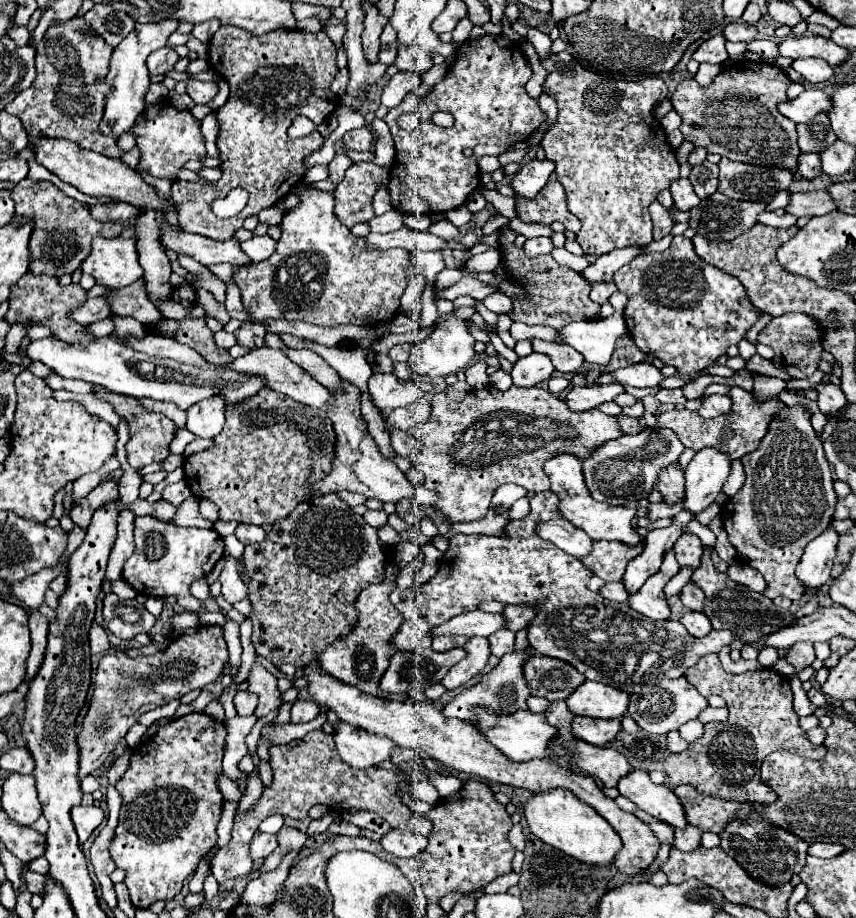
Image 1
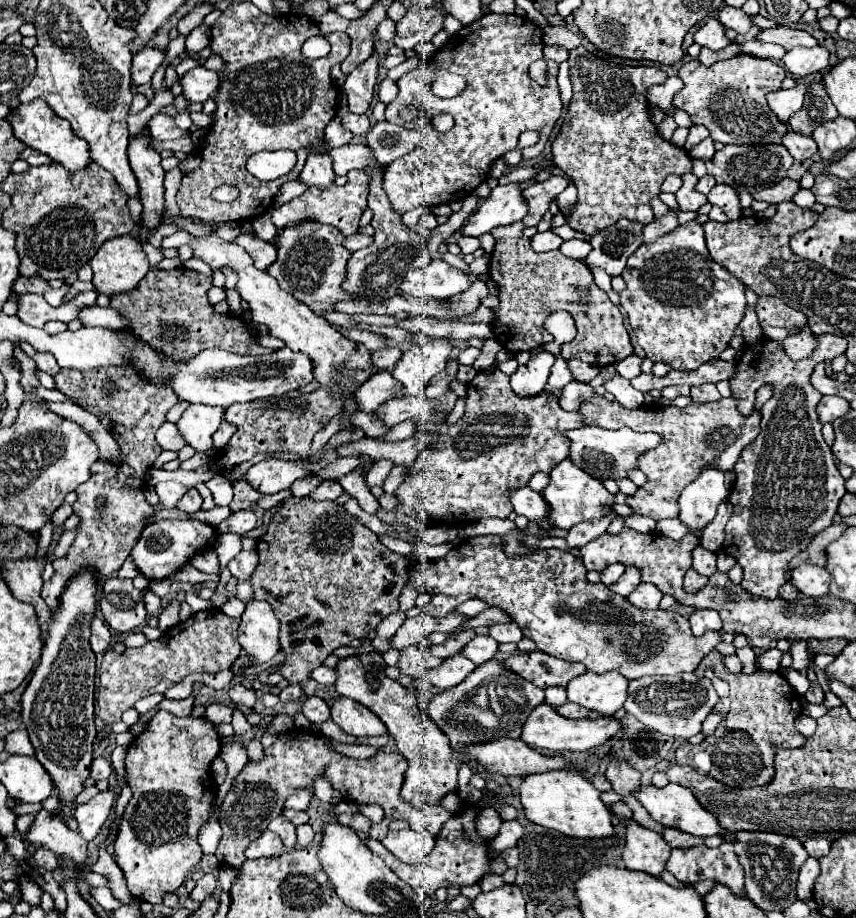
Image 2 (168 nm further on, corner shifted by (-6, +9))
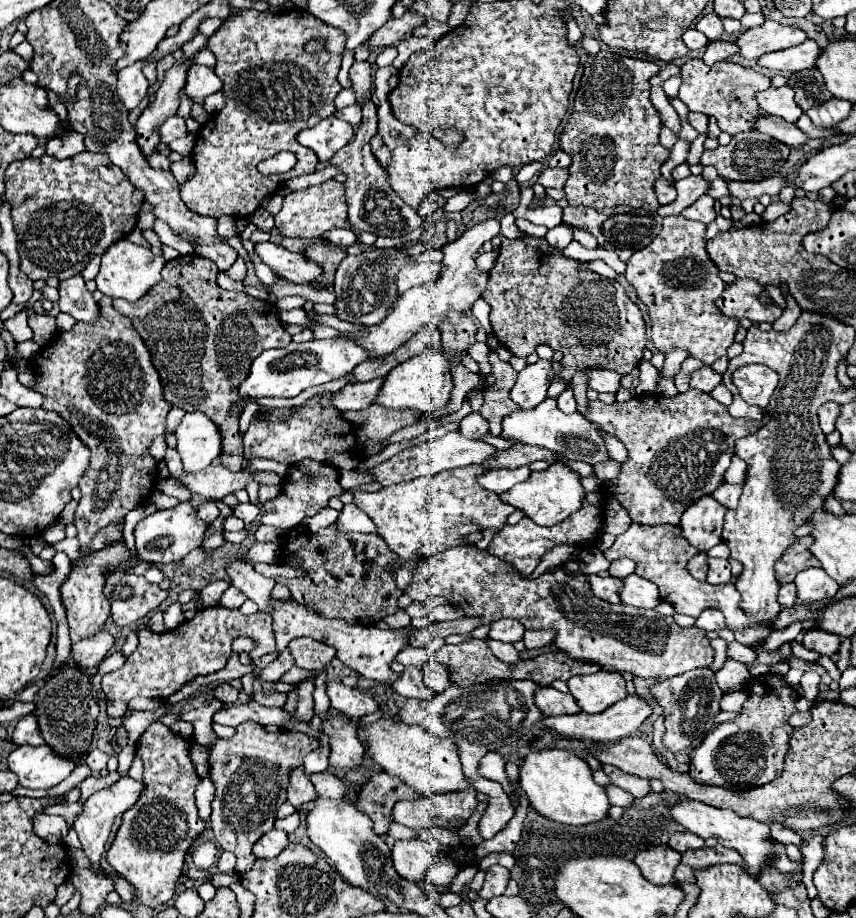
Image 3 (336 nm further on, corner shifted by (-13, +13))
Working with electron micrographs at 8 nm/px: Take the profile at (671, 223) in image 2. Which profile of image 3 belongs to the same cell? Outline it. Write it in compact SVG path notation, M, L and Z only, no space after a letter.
M690 175L682 181L676 183L676 191L678 191L678 197L672 205L666 205L666 207L660 207L658 209L658 215L660 217L668 217L668 215L680 215L684 207L692 205L700 195L704 195L708 189L710 189L712 181L706 181L702 175Z

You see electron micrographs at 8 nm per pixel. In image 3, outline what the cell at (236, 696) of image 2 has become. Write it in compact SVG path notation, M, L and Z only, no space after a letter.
M220 683L216 689L214 689L214 697L222 699L224 703L236 703L238 701L238 695L240 691L228 683Z

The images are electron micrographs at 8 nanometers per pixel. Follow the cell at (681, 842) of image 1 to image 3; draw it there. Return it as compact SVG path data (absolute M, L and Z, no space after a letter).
M678 831L678 833L670 835L668 845L672 849L676 849L678 853L684 853L688 849L702 849L704 847L704 839L694 835L694 833L688 833L688 831Z

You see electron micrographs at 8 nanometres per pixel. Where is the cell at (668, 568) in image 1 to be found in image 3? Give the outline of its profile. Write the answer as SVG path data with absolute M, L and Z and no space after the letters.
M632 573L630 577L624 577L624 587L620 591L620 599L622 599L622 603L632 605L632 607L654 609L660 603L660 593L652 581Z

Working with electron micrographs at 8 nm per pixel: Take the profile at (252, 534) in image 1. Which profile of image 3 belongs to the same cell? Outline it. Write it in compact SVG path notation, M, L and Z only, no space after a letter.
M250 501L248 503L240 503L240 505L234 507L234 515L238 519L242 519L244 523L252 523L260 515L260 507L254 505L254 503L250 503Z

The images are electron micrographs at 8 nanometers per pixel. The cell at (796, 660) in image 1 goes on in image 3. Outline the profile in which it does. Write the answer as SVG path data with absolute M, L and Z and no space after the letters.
M732 641L728 645L728 657L734 657L734 659L746 663L746 665L752 665L758 659L758 653L752 647L746 647L746 645L738 643L738 641Z

